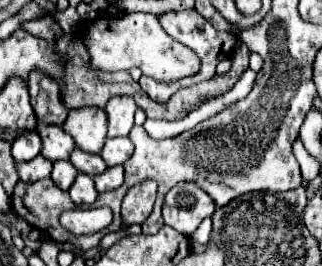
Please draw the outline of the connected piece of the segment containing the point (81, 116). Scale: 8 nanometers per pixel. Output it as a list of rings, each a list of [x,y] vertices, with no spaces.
[[[98,107],[70,109],[62,125],[72,135],[78,149],[86,153],[100,153],[106,143],[106,113]]]

